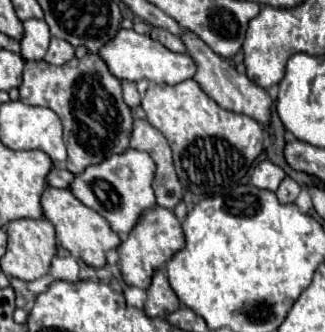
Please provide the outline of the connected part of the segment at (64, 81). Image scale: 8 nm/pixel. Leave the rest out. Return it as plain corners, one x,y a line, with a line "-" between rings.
89,53
83,59
75,57
65,65
49,65
45,61
25,63
19,99
25,105
49,107
59,115
67,145
67,169
71,173
81,173
87,165
97,165
99,161
129,149
133,127
131,109
123,101
121,81
111,75
99,55

